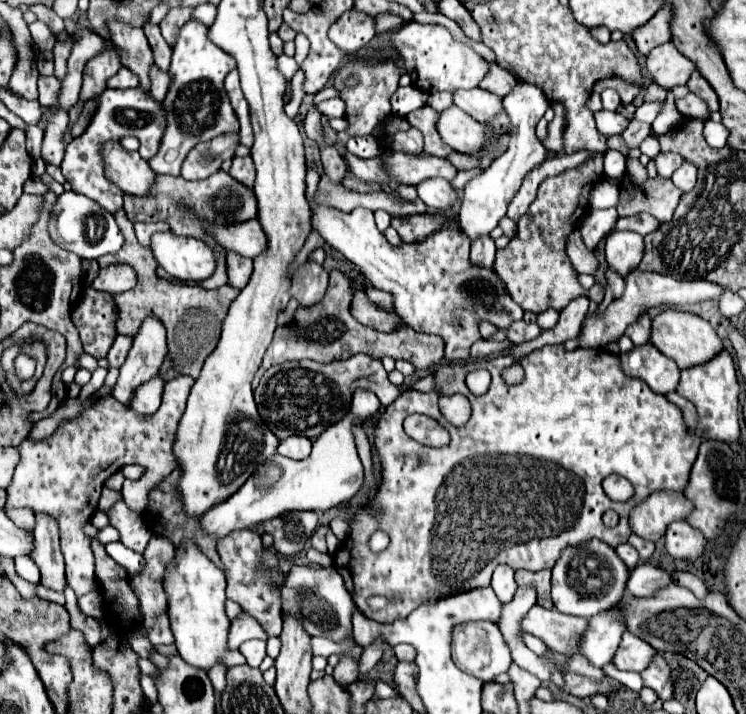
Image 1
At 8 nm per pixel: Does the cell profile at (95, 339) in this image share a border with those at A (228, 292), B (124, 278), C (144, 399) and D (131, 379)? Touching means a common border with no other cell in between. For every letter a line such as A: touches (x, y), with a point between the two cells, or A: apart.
A: touches (117, 313)
B: touches (101, 290)
C: apart
D: apart

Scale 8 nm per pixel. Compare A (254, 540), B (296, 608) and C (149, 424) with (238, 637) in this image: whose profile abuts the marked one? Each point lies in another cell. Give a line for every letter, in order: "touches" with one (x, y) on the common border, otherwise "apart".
A: touches (257, 621)
B: apart
C: apart

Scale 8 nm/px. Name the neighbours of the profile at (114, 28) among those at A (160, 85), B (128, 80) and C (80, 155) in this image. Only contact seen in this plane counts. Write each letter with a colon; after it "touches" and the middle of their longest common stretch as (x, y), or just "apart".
A: touches (148, 76)
B: touches (133, 72)
C: touches (143, 88)

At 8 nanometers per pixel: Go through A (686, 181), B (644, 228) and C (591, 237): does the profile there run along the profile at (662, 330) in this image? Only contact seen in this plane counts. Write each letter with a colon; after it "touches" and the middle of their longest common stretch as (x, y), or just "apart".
A: apart
B: apart
C: apart

